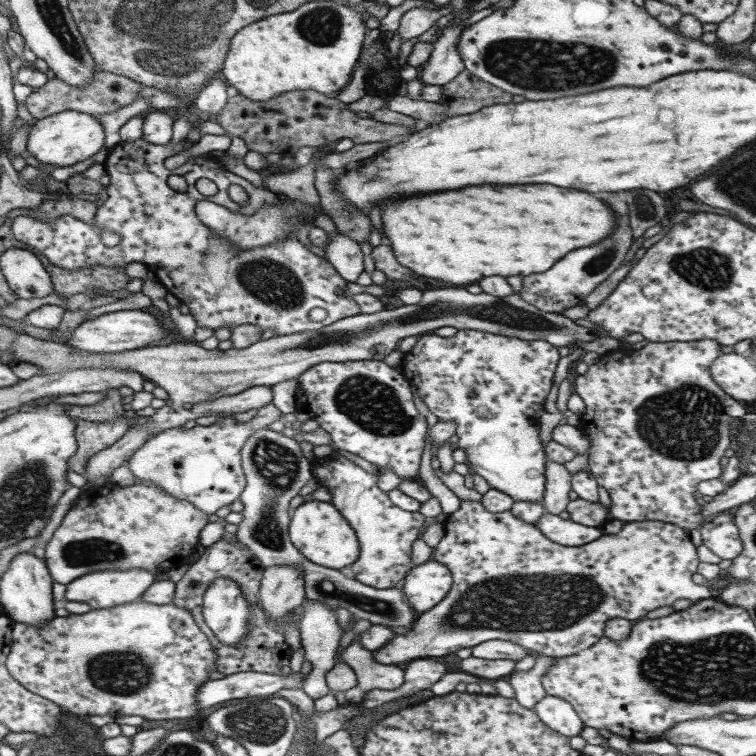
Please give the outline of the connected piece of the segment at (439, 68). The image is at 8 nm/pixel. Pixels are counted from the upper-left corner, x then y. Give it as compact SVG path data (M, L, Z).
M457 16L448 22L442 35L434 42L426 65L419 69L419 77L425 85L443 86L454 80L465 69L464 60L458 52L458 37L466 29L465 17Z

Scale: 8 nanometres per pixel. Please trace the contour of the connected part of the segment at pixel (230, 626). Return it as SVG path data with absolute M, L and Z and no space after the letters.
M216 578L203 596L206 625L224 644L238 646L249 630L250 600L232 578Z

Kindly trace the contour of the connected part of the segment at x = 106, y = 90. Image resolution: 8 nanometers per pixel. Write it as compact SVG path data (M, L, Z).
M100 69L84 90L78 90L78 88L70 86L70 84L66 84L66 82L62 82L58 78L53 78L52 80L47 80L44 86L35 89L24 103L34 119L43 119L66 110L95 115L114 111L134 102L140 87L142 87L140 83L127 79L126 76L112 74Z

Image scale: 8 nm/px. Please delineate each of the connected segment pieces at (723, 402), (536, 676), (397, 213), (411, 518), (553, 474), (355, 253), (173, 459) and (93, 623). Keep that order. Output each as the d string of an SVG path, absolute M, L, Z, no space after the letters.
M704 339L692 342L666 341L652 342L644 348L639 350L623 350L619 348L613 352L606 352L602 355L600 360L589 367L588 372L583 376L579 375L572 379L572 391L578 394L585 402L585 412L580 415L579 430L584 432L590 438L590 452L587 469L594 476L597 486L601 486L608 491L612 503L607 510L610 519L621 520L623 523L643 521L643 520L657 520L665 523L672 523L680 526L684 530L696 530L704 523L702 520L702 513L700 513L700 505L696 501L696 492L698 491L698 484L703 481L711 479L720 479L723 471L723 466L720 465L720 458L724 456L726 450L731 444L730 424L732 418L742 418L748 412L744 408L744 403L728 396L726 392L722 391L710 377L710 364L721 354L724 354L719 349L720 344L718 340Z
M539 655L535 660L536 663L529 671L513 671L507 678L508 682L514 687L514 698L524 708L530 710L546 696L543 684L541 683L542 676L550 670L552 658L544 655Z
M474 186L422 198L388 202L382 212L384 232L400 264L420 276L463 287L486 276L530 276L546 272L576 248L602 242L616 230L614 212L596 196L556 186Z
M336 452L326 463L313 462L311 468L320 485L332 493L330 503L355 530L361 551L358 560L350 567L352 577L377 589L401 585L413 567L412 544L428 518L420 512L408 512L394 506L387 493L378 488L378 475L370 474Z
M546 456L545 494L542 504L546 512L559 515L567 510L570 502L571 473L563 464L558 464Z
M332 234L328 238L328 244L322 249L325 251L326 260L348 282L356 282L358 276L364 272L362 249L350 238L344 238L342 234Z
M270 403L266 408L262 408L260 412L264 412L264 414L258 412L258 415L246 424L238 424L233 416L226 416L212 426L190 424L186 426L185 430L182 430L182 428L164 430L164 432L152 436L144 446L140 446L125 463L129 466L132 474L136 476L137 481L156 484L168 496L191 502L196 508L210 516L216 510L220 510L222 506L229 505L239 499L241 493L245 490L246 475L242 470L241 450L246 439L256 430L266 429L270 423L283 420L282 412L273 405Z
M134 601L120 604L116 608L102 608L102 610L92 610L86 614L70 614L60 617L54 616L53 620L46 624L46 627L37 628L23 623L16 623L12 630L10 654L6 658L6 668L26 690L51 700L71 713L79 716L91 716L94 714L109 714L112 717L118 716L142 716L146 720L174 720L181 718L192 718L196 716L202 707L198 705L198 688L210 680L210 674L216 671L216 651L213 644L206 636L206 633L196 625L195 619L190 611L178 607L174 603L152 604L146 601Z

